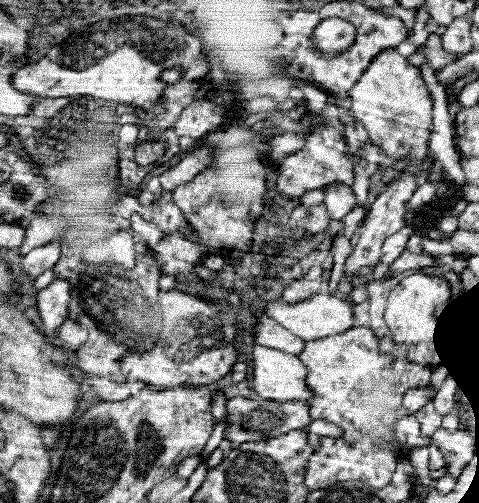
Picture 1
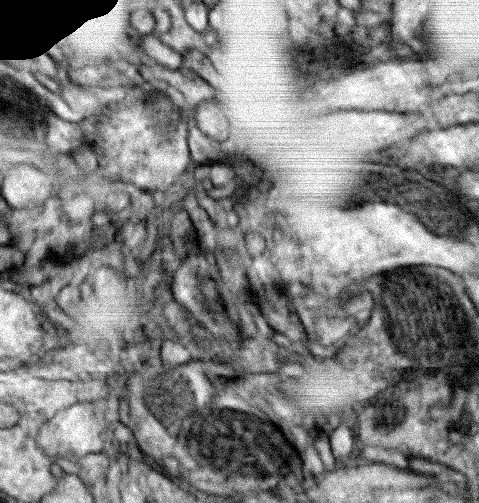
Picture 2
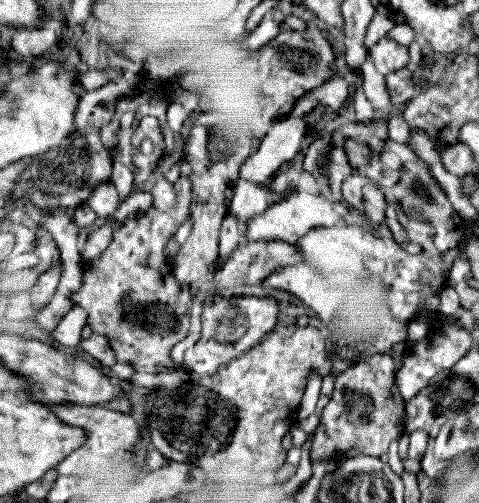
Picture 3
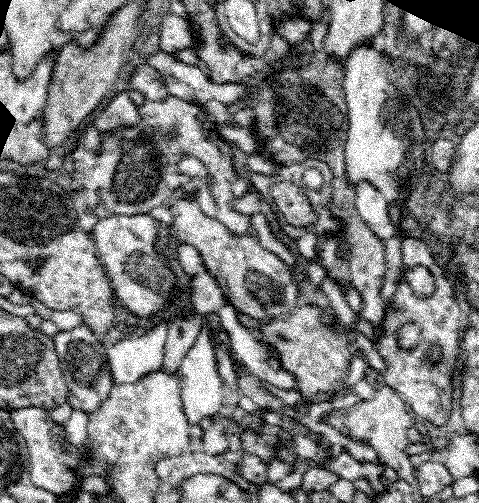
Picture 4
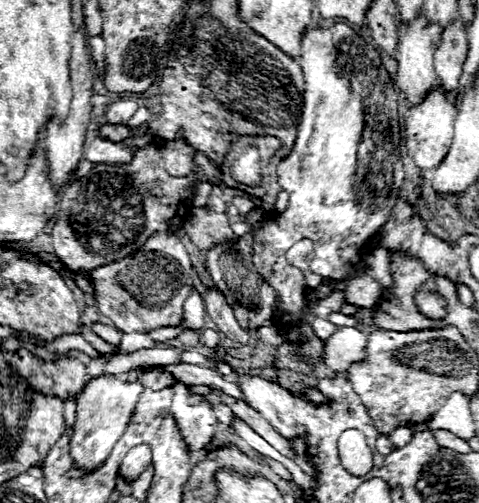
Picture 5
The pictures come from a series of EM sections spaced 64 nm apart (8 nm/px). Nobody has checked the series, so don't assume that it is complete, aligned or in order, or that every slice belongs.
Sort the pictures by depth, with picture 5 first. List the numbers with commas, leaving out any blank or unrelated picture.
5, 2, 1, 4, 3

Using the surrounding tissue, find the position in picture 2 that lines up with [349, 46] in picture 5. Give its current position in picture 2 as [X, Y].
[454, 220]

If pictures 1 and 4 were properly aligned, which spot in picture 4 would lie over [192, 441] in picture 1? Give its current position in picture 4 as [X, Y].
[46, 299]

